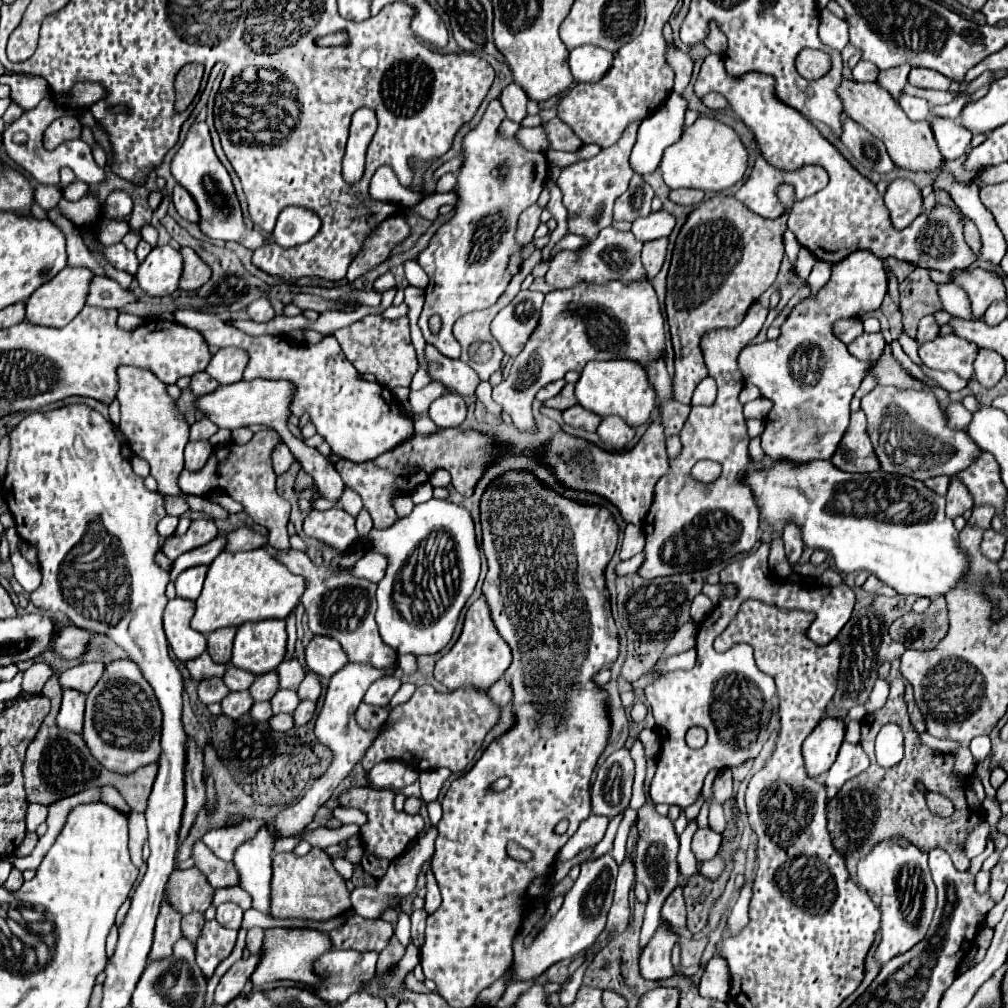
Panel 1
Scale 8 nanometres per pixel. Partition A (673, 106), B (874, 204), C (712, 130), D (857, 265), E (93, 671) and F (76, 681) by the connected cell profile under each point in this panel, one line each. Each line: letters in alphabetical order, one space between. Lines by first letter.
A
B
C
D
E F

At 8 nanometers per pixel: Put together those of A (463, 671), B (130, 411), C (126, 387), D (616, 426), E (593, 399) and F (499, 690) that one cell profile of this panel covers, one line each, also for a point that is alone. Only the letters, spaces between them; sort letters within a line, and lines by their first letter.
A
B C
D
E
F

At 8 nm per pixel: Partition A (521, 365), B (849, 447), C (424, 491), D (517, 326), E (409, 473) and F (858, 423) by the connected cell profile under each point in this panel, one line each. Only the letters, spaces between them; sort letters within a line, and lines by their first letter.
A
B F
C
D
E

